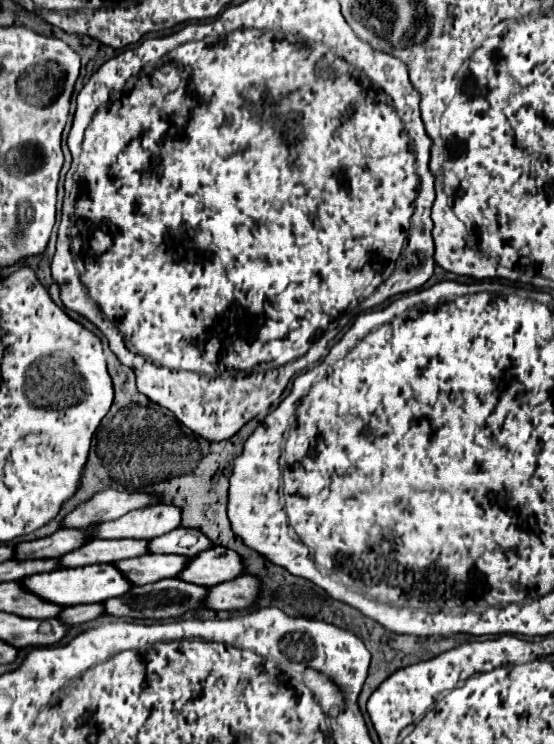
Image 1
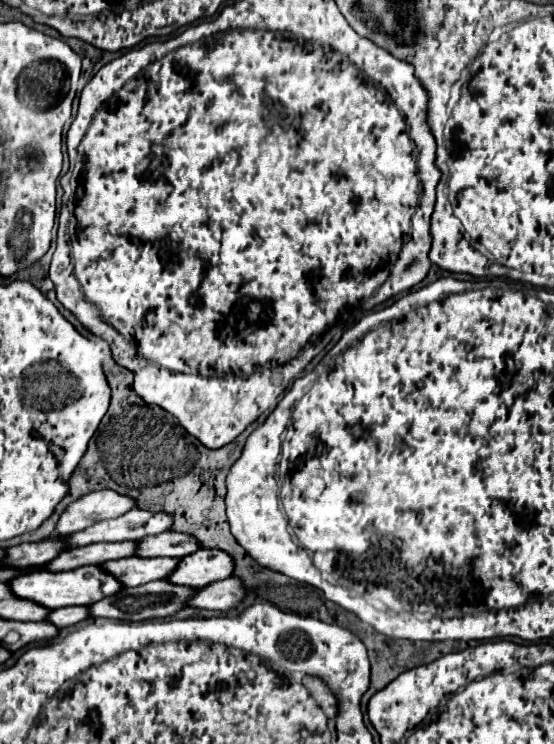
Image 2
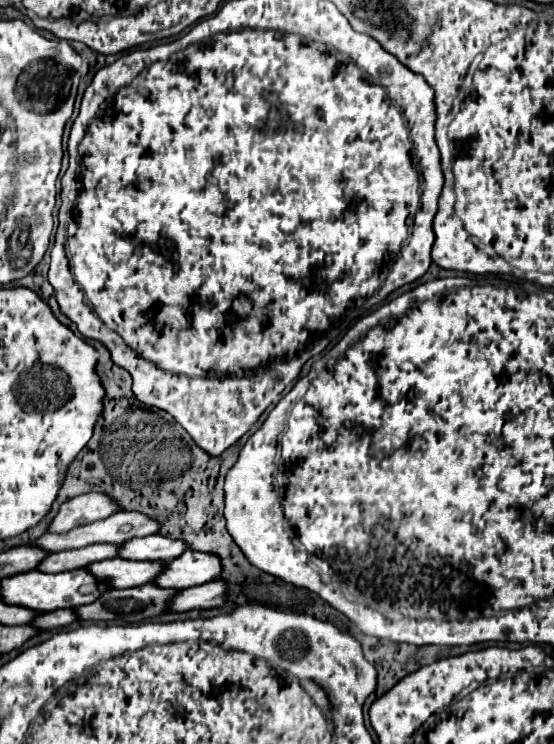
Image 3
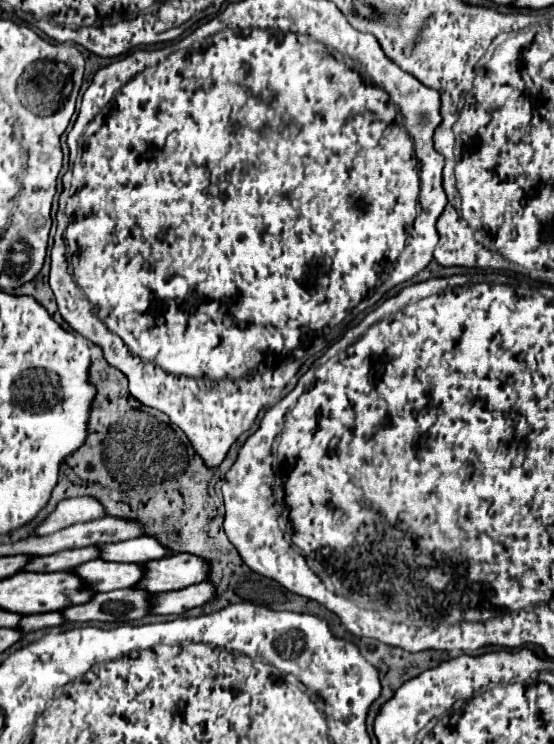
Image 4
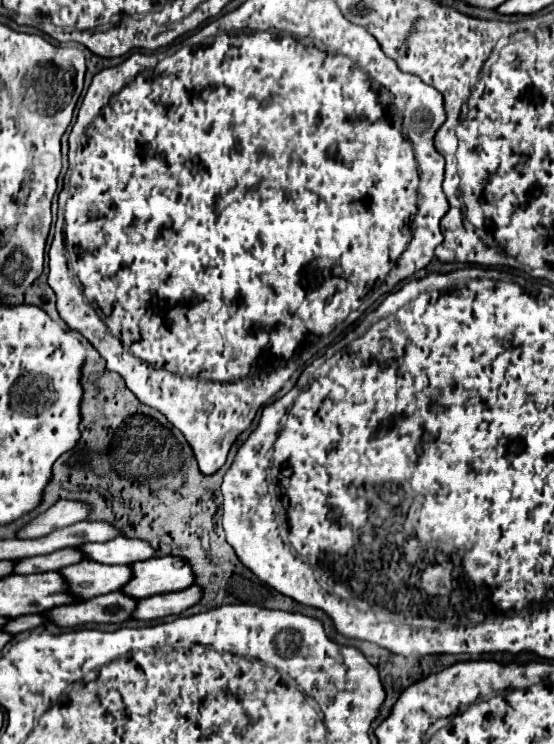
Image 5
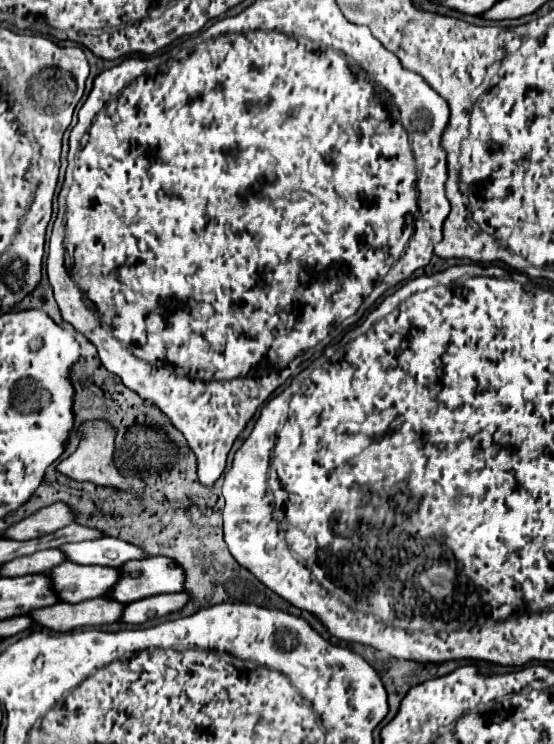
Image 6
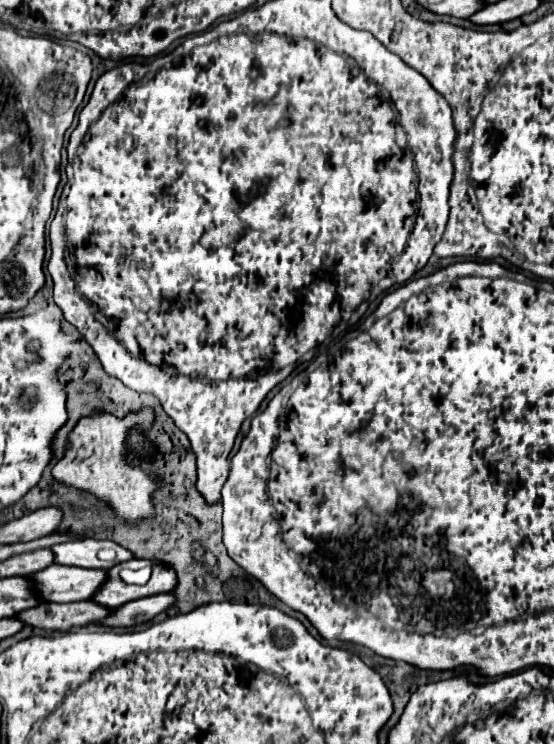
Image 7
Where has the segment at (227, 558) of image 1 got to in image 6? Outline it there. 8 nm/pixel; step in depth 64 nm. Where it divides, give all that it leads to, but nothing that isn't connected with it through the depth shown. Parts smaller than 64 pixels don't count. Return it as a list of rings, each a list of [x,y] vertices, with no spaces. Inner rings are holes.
[[[148,556],[128,562],[120,568],[120,572],[120,584],[116,584],[110,594],[114,600],[120,600],[124,604],[156,594],[184,590],[184,570],[166,556]],[[134,572],[140,572],[140,576],[132,576]]]

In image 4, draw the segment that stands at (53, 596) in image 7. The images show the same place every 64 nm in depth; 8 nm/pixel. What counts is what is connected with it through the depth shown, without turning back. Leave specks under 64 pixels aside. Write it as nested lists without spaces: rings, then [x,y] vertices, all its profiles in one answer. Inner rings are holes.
[[[102,558],[90,560],[80,568],[74,568],[88,588],[96,592],[108,592],[118,588],[134,588],[144,578],[144,566],[132,562],[106,562]]]

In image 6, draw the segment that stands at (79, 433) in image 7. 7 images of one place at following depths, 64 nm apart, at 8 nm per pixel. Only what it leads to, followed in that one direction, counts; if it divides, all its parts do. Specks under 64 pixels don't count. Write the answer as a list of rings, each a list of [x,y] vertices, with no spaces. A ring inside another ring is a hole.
[[[98,420],[98,424],[84,424],[80,428],[84,432],[84,438],[80,442],[80,446],[76,448],[76,452],[72,456],[68,456],[66,460],[62,460],[58,464],[58,470],[62,474],[68,474],[76,480],[92,480],[96,484],[102,484],[102,486],[116,486],[116,488],[132,488],[136,492],[142,490],[144,482],[138,480],[138,478],[122,478],[116,470],[116,466],[112,464],[112,452],[114,452],[114,428],[102,420]]]

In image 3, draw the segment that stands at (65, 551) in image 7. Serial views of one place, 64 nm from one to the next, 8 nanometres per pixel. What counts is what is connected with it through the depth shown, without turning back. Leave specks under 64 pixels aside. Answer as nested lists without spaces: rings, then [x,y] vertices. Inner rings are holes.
[[[152,534],[152,536],[128,540],[124,544],[124,548],[120,548],[120,558],[168,562],[168,560],[174,560],[176,556],[184,554],[186,550],[190,550],[190,548],[188,548],[188,544],[184,544],[184,540],[174,540],[168,536]]]

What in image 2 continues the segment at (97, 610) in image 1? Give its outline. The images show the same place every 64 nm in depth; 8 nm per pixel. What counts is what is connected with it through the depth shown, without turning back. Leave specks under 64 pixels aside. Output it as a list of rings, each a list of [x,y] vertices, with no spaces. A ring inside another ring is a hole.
[[[84,606],[84,608],[58,608],[54,610],[48,620],[54,622],[58,628],[68,628],[68,626],[74,626],[78,622],[84,622],[84,620],[90,620],[90,608]]]

